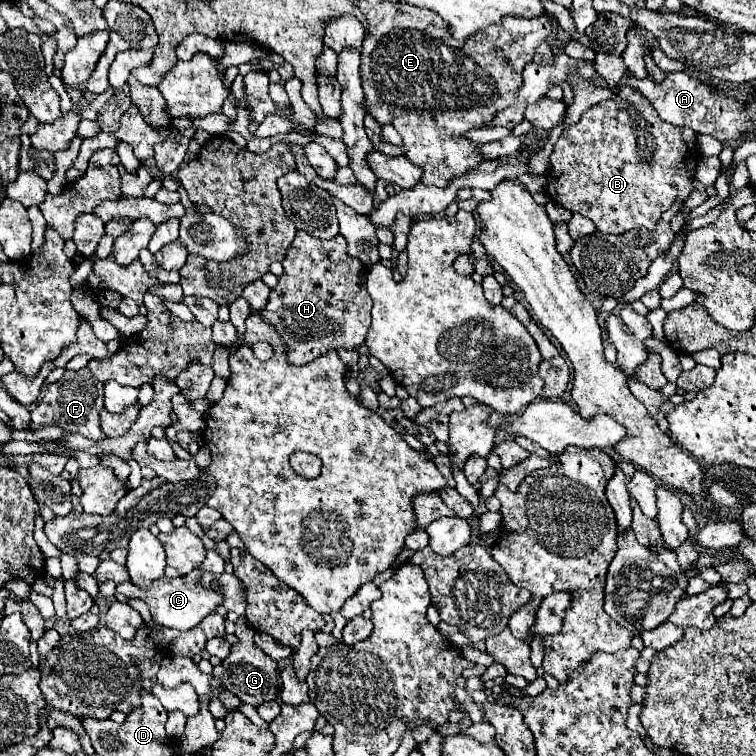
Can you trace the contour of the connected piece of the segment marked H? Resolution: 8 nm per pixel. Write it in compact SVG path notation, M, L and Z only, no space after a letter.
M298 231L283 259L283 269L263 309L263 317L285 337L289 363L305 365L329 349L353 349L365 341L373 305L365 287L369 267L357 257L349 257L341 235L325 241L307 231Z

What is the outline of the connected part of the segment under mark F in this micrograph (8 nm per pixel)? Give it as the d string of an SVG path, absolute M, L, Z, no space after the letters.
M89 369L67 371L63 375L63 385L49 385L47 399L39 401L31 411L31 427L29 431L37 431L47 425L57 425L65 433L81 433L89 439L103 439L105 435L99 429L99 411L103 409L103 383L97 381Z

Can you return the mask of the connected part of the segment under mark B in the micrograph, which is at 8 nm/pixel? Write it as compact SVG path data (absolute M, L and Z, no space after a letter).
M621 89L613 99L587 109L579 123L571 125L565 135L553 147L551 169L547 173L545 193L557 205L589 217L601 233L625 233L635 227L655 229L661 213L671 207L677 199L687 199L693 191L691 181L695 179L695 167L699 161L697 135L689 127L673 127L657 115L653 105L633 93L633 89Z

